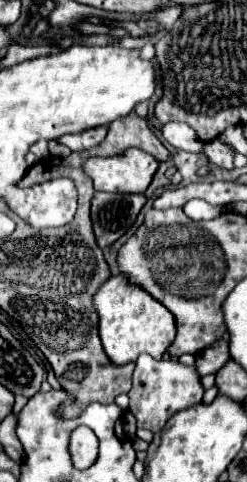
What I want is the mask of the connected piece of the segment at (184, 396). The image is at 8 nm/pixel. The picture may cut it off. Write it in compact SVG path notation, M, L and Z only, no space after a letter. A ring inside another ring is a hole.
M141 354L133 372L133 388L129 390L129 412L135 414L137 428L161 432L175 412L199 404L203 392L205 388L201 386L199 374L193 366L185 366L173 360L155 360L149 354Z

